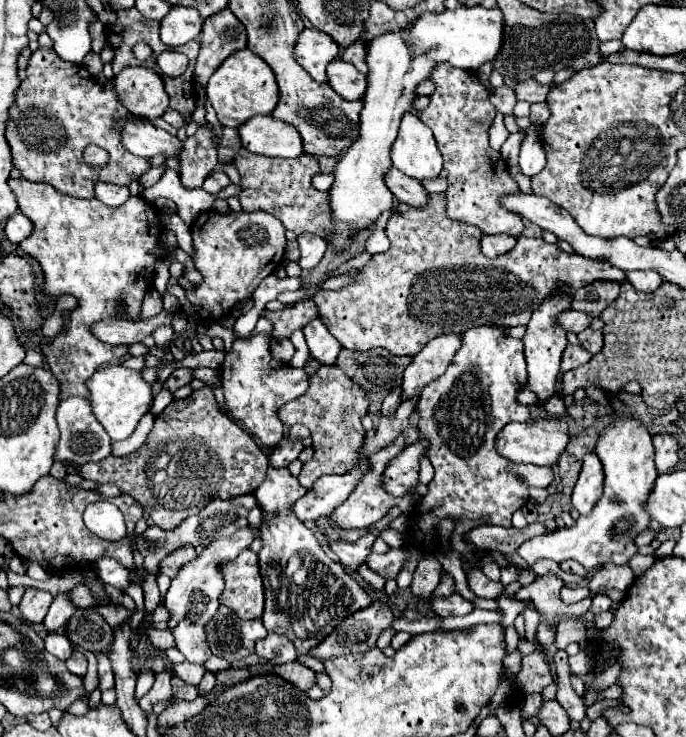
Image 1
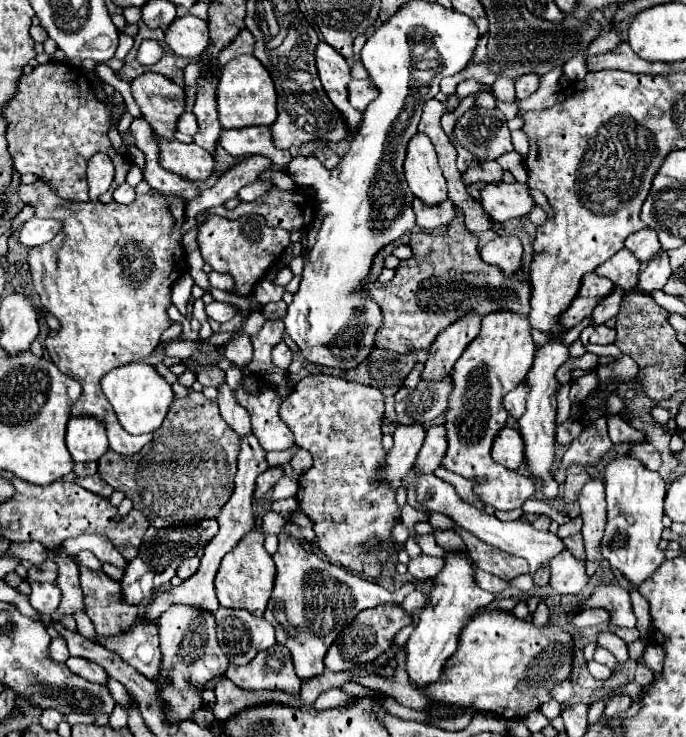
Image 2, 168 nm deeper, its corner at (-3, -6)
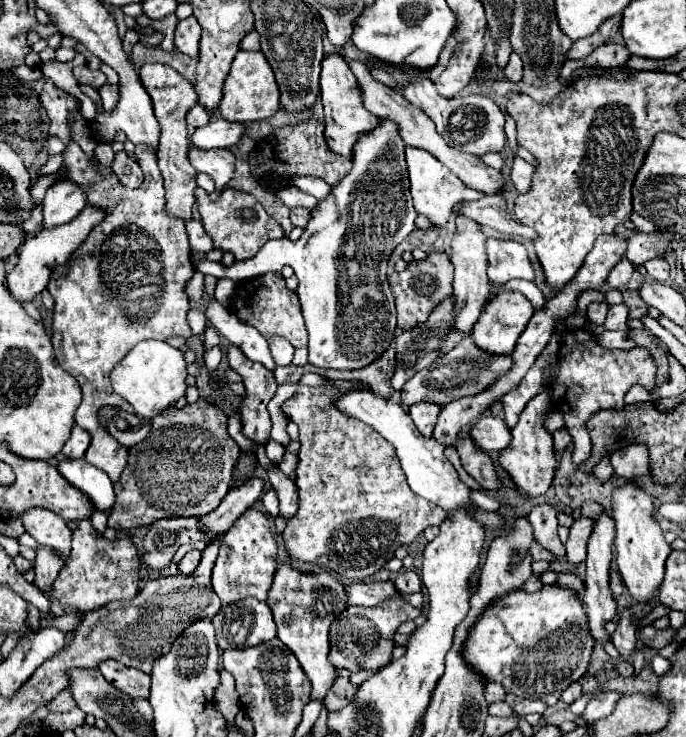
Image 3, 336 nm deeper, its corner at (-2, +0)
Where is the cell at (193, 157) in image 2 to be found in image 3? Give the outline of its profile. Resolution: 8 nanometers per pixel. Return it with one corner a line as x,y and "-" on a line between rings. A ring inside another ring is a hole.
190,147
188,151
188,159
192,163
192,167
200,173
206,173
214,179
218,191
224,189
224,185
232,179
234,175
234,165
236,165
236,157
230,149
196,149

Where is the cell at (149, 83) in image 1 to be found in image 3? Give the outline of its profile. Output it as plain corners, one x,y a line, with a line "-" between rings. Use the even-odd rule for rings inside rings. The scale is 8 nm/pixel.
144,65
140,67
140,79
146,87
148,95
152,97
154,115
160,123
160,145
158,145
158,167
164,177
164,189
166,189
166,213
172,217
178,217
182,221
192,219
192,207
194,207
194,189
196,189
196,171
188,161
188,147
190,137
186,131
186,113
192,109
198,101
198,95
188,79
184,79
176,69
168,65

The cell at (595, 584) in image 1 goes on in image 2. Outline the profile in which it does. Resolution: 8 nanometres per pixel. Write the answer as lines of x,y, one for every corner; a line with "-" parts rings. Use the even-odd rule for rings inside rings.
599,585
585,601
581,601
579,611
585,609
607,609
611,613
611,623
619,627
635,627
637,619
631,609
629,593
617,585

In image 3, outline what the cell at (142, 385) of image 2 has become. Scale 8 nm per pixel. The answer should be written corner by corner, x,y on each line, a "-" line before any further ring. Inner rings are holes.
142,341
138,343
116,369
112,371
114,391
124,397
140,419
152,419
164,409
172,407
186,393
188,363
180,349
170,347
166,341

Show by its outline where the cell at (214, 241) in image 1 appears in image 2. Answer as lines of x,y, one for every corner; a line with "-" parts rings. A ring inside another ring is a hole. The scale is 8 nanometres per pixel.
211,215
197,229
197,241
207,265
217,273
231,273
235,281
235,295
247,297
253,287
267,275
267,271
281,259
285,247
291,243
285,229
269,227
259,215
245,215
235,221

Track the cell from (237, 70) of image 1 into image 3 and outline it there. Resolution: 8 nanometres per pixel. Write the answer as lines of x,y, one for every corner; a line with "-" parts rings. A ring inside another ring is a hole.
240,51
234,61
232,69
224,81
224,95
218,105
220,115
226,121
248,123
248,121
262,121
272,117
280,109
280,91
276,85
276,77
272,67
268,65
266,57
260,51

